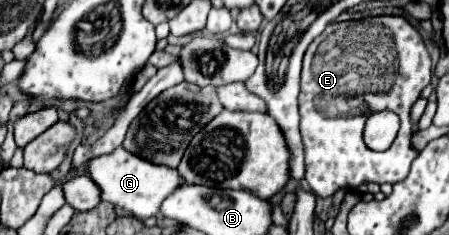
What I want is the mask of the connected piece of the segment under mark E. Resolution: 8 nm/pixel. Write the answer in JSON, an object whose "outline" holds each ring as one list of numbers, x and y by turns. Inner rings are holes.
{"outline":[[374,16,364,20,330,22,326,30,314,38,304,54,302,90,300,90,300,134,306,158,306,182,316,196,332,196,336,190,356,190,360,184,396,184,410,172,416,150,410,144,412,120,410,108,420,98,424,86,432,80,432,62,428,48,406,16],[390,110,400,116,400,130,394,144,386,152,370,152,364,144,364,124,370,114]]}

